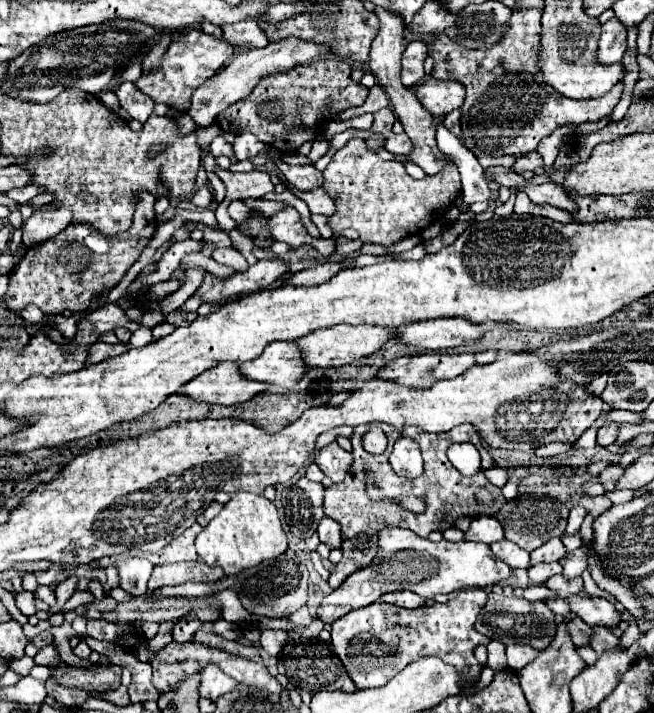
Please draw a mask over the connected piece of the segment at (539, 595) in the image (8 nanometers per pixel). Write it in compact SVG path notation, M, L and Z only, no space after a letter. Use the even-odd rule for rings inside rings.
M534 585L524 590L523 597L529 601L537 601L551 594L557 595L557 592L550 590L545 585Z

